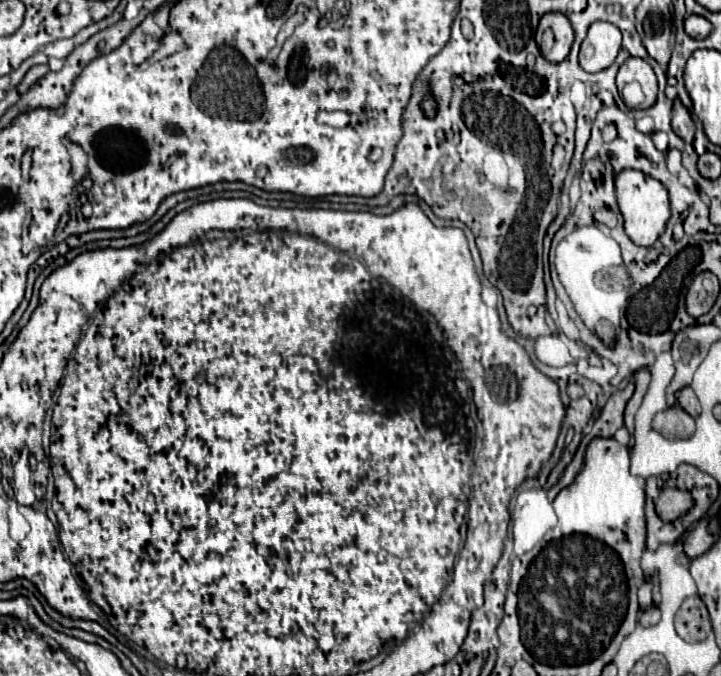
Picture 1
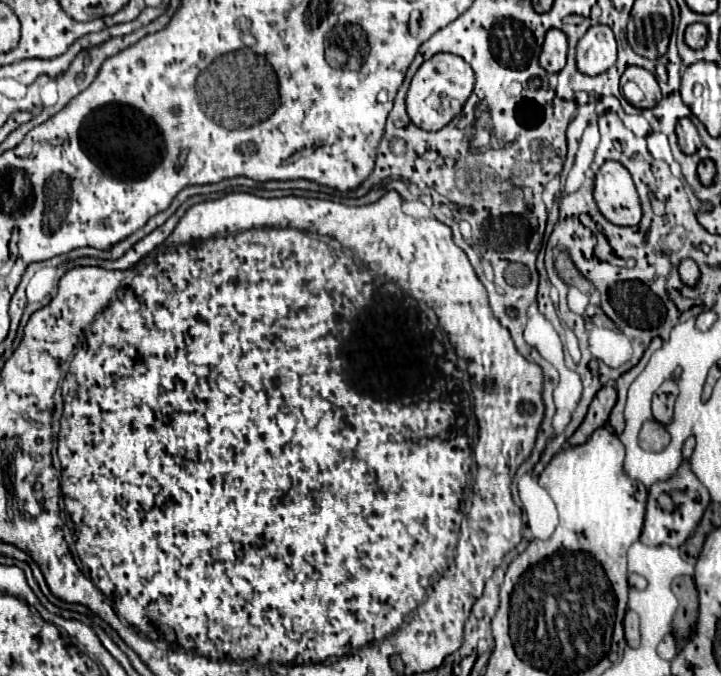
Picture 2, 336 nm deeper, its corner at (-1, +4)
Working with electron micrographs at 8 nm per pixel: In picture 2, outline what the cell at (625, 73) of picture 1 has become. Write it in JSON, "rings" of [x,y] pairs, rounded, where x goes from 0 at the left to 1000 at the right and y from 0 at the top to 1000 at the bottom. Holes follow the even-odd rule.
{"rings":[[[872,98],[861,112],[861,127],[867,127],[870,121],[881,121],[895,139],[895,148],[886,151],[886,160],[906,160],[917,148],[917,130],[911,124],[911,115],[895,101]]]}

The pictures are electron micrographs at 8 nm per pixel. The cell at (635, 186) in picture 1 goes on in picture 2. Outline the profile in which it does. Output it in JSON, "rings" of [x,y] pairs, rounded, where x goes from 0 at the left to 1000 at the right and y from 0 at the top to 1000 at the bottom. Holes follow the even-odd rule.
{"rings":[[[842,237],[825,260],[825,299],[834,317],[856,334],[883,334],[892,311],[883,278],[872,251],[850,237]]]}

